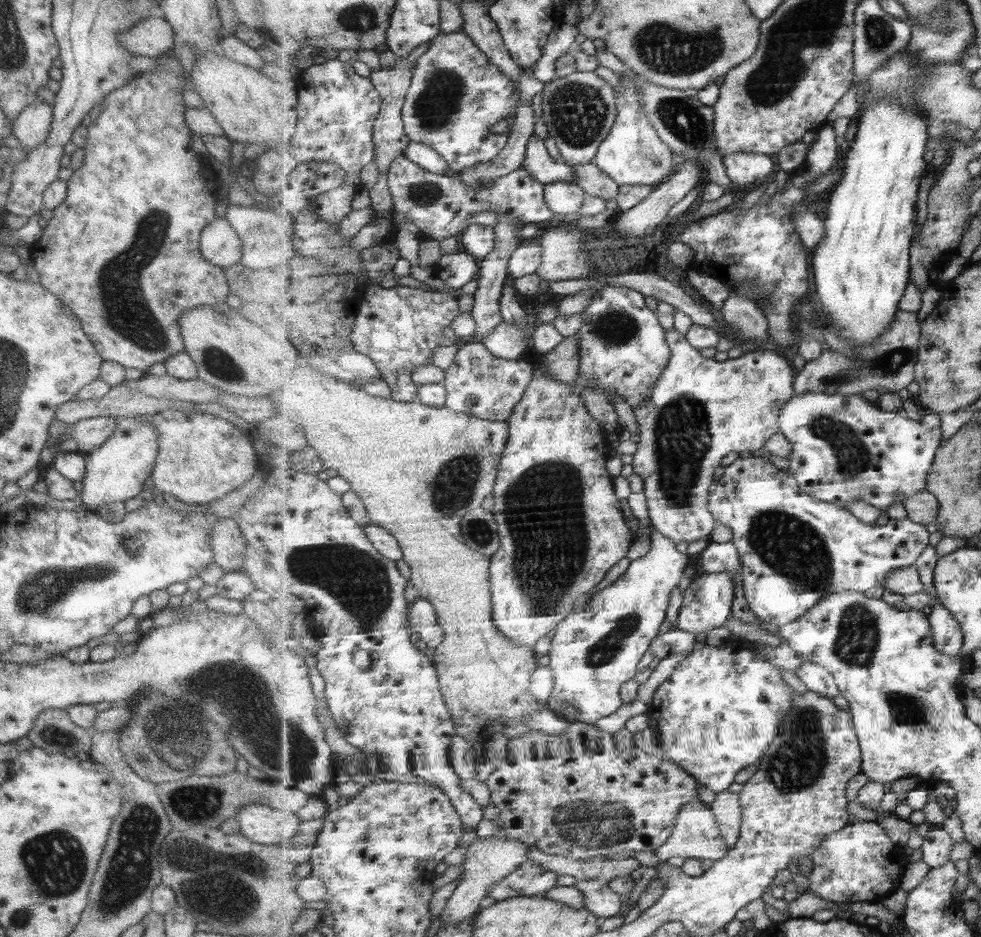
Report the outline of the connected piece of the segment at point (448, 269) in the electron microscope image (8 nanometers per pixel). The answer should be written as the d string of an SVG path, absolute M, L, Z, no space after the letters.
M466 250L457 251L443 255L435 265L434 272L447 286L461 291L467 282L477 280L479 277L480 261L474 254L468 253Z

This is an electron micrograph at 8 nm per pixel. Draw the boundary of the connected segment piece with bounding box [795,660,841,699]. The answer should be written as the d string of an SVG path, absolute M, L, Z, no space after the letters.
M810 660L801 661L800 667L795 671L795 676L797 676L809 690L818 692L818 694L827 696L830 699L841 694L833 675L831 675L826 668Z

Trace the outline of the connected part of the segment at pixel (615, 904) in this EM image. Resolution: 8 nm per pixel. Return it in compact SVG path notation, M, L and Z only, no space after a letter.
M583 880L574 887L585 894L585 908L600 919L617 916L623 911L623 898L608 888L610 881Z

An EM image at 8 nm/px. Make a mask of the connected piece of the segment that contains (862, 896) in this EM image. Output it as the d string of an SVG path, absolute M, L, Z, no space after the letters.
M855 821L843 830L830 834L813 854L813 869L808 877L809 892L829 902L874 902L883 900L900 887L900 878L908 863L902 848L897 846L878 821Z

